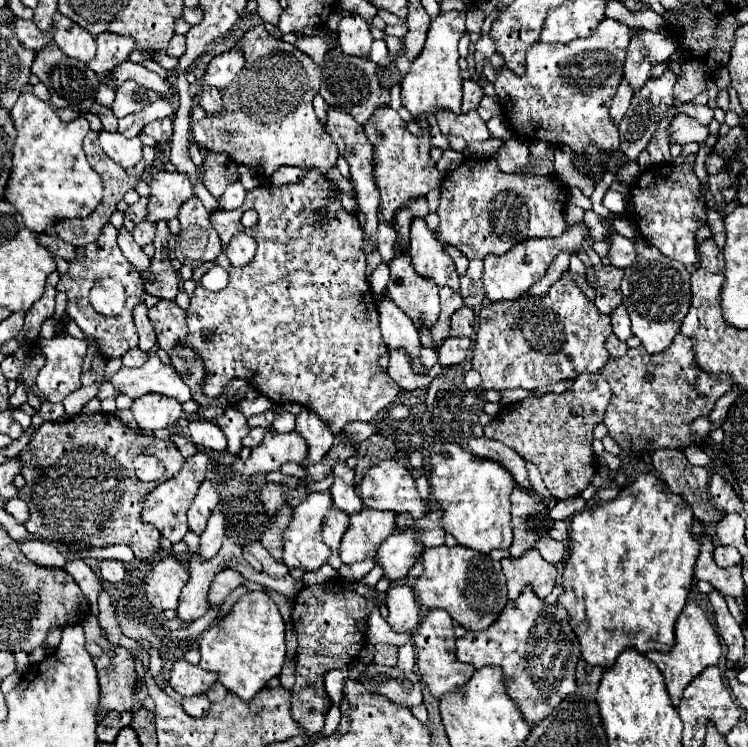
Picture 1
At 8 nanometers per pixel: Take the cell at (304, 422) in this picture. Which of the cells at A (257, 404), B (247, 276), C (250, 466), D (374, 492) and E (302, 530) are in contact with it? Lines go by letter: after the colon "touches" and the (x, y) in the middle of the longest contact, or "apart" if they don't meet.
A: apart
B: touches (321, 418)
C: touches (305, 445)
D: apart
E: apart

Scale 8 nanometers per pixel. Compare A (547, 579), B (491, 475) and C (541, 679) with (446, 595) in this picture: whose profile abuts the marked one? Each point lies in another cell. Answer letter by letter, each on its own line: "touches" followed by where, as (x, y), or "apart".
A: touches (505, 580)
B: touches (472, 549)
C: touches (491, 623)

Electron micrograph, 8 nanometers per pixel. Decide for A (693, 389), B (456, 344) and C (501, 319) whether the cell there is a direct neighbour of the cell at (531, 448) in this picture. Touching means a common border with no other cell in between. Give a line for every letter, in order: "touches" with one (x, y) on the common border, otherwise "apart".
A: touches (610, 396)
B: apart
C: touches (586, 372)

